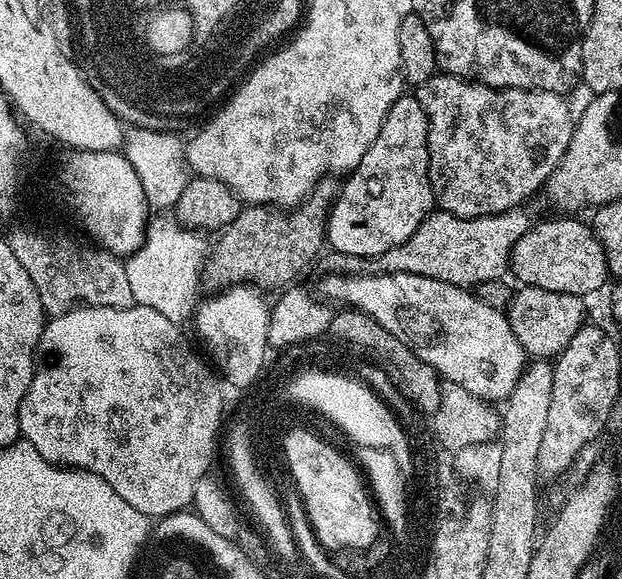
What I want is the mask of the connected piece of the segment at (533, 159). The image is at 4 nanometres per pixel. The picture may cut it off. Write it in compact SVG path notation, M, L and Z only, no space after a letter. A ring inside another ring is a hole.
M438 73L431 76L427 81L416 84L415 94L419 105L423 105L429 122L427 145L429 146L429 180L433 190L433 201L440 210L451 213L455 217L474 219L484 215L501 215L505 211L520 208L524 204L521 203L524 199L535 194L537 190L540 192L546 186L549 175L559 165L560 159L572 139L575 120L569 109L569 100L564 94L555 91L528 91L527 89L515 89L514 87L489 87L486 83L463 79L459 75Z

